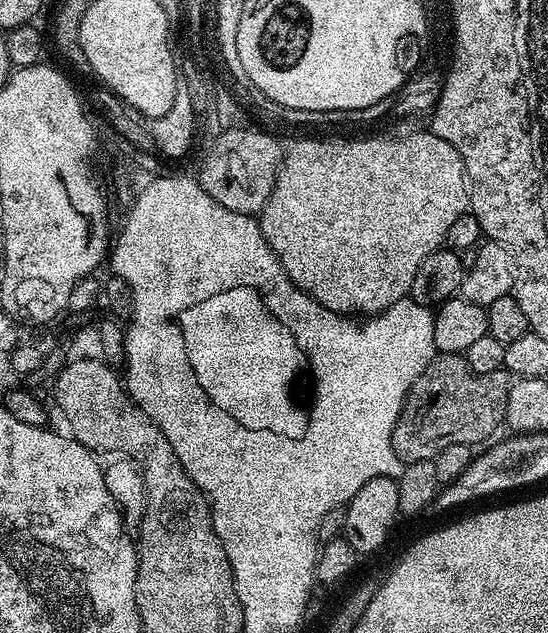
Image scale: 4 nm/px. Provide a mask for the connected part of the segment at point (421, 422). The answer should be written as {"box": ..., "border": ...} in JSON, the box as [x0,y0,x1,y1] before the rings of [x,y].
{"box":[393,354,514,465],"border":[[[461,354],[434,356],[405,396],[405,404],[395,422],[393,449],[402,465],[432,460],[443,446],[477,446],[480,440],[488,441],[488,436],[505,424],[507,394],[513,382],[514,377],[504,370],[475,374]]]}

